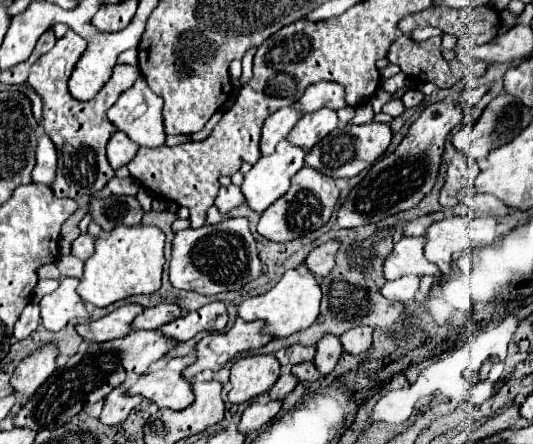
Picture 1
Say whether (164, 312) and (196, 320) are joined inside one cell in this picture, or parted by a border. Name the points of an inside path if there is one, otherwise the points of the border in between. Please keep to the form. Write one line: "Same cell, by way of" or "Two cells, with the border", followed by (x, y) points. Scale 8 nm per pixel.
Two cells, with the border (160, 329), (161, 327), (164, 327), (167, 323), (171, 323), (171, 321), (175, 321), (175, 319), (181, 317), (181, 315), (185, 311)

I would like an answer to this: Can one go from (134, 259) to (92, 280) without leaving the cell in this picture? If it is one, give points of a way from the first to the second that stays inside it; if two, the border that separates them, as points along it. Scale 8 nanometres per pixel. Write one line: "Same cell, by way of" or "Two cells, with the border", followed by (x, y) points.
Same cell, by way of (115, 278)

